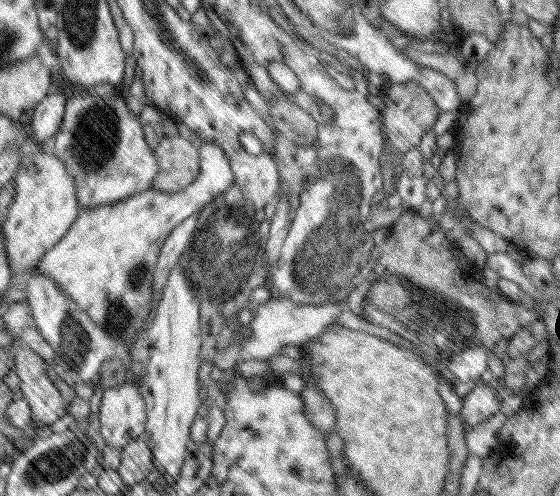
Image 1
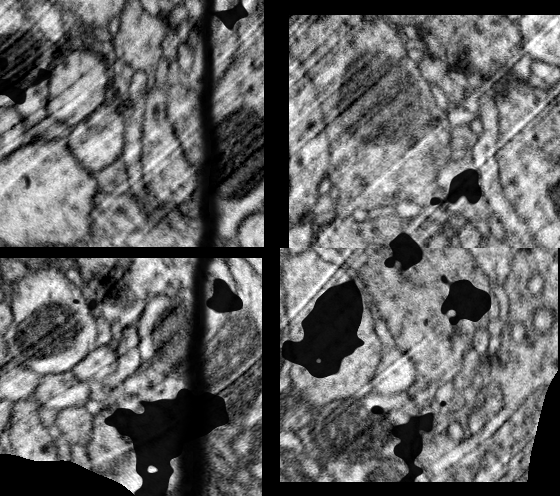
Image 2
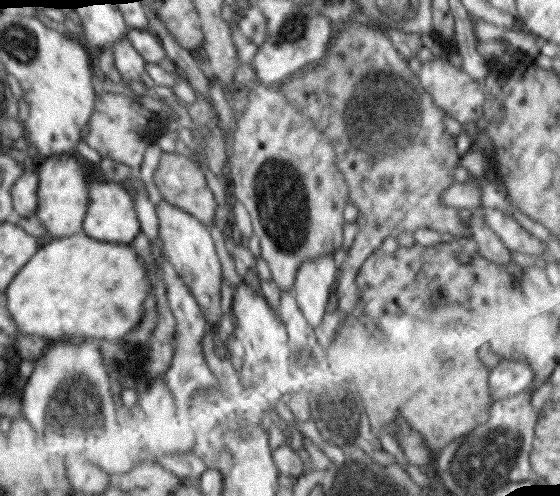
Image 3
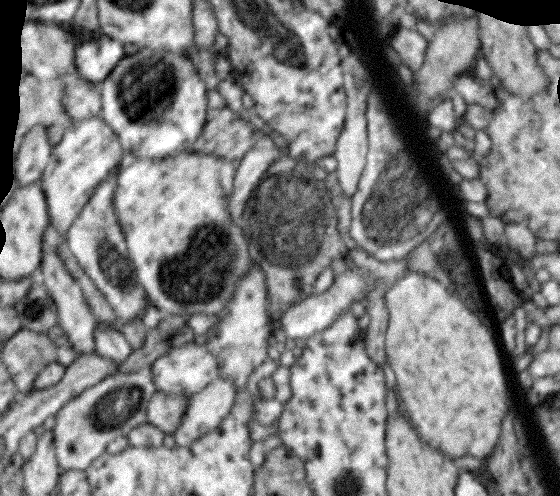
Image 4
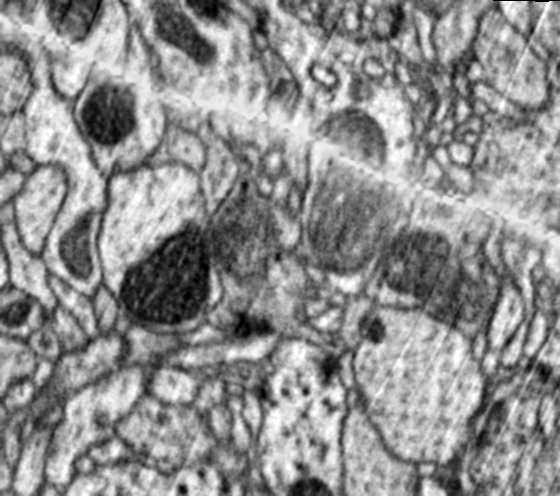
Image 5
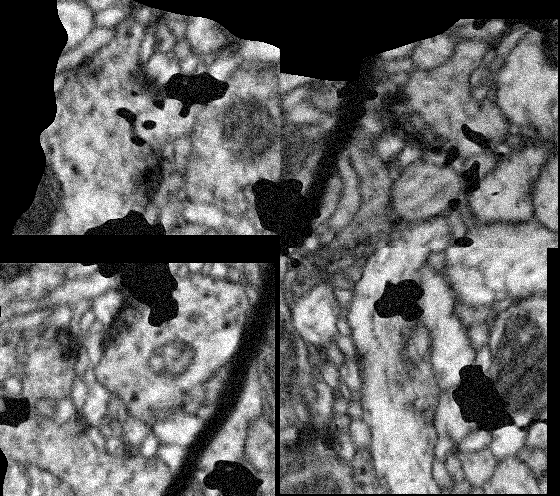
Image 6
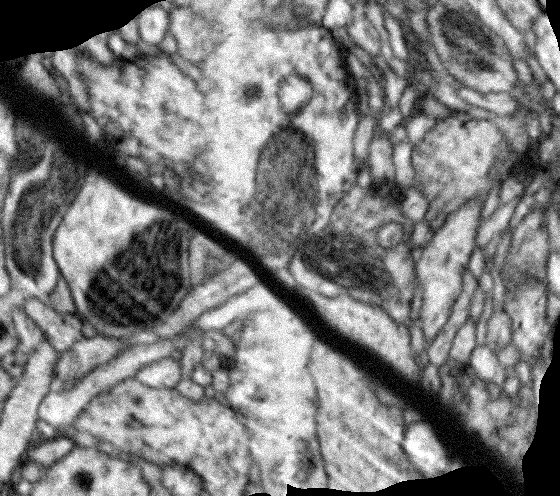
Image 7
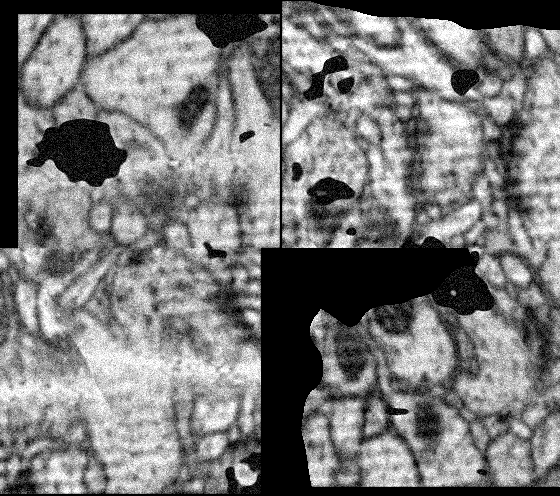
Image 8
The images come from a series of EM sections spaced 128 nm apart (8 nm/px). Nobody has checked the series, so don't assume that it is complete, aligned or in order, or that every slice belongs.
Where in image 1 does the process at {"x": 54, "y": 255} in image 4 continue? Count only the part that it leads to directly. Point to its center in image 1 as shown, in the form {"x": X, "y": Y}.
{"x": 47, "y": 404}

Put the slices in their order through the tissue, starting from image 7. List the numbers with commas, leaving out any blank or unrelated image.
7, 5, 4, 1, 8, 6, 3, 2

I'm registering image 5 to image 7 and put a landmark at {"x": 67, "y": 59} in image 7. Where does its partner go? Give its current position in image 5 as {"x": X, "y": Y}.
{"x": 147, "y": 5}

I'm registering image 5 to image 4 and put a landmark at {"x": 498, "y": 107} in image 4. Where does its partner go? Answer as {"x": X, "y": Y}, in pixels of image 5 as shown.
{"x": 494, "y": 99}

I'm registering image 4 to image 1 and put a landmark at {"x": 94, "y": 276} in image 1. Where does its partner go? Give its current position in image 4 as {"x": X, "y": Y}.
{"x": 147, "y": 229}

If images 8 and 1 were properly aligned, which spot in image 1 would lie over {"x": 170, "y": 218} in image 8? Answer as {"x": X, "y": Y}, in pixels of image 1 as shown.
{"x": 84, "y": 408}

